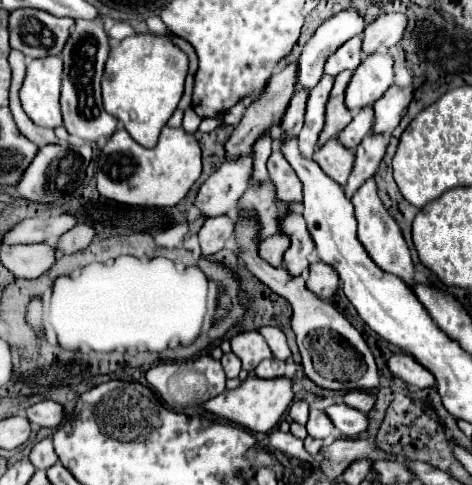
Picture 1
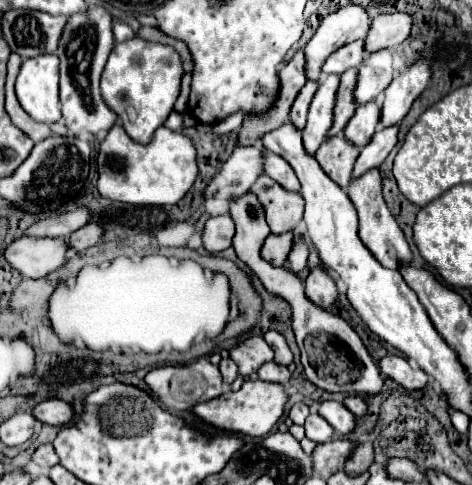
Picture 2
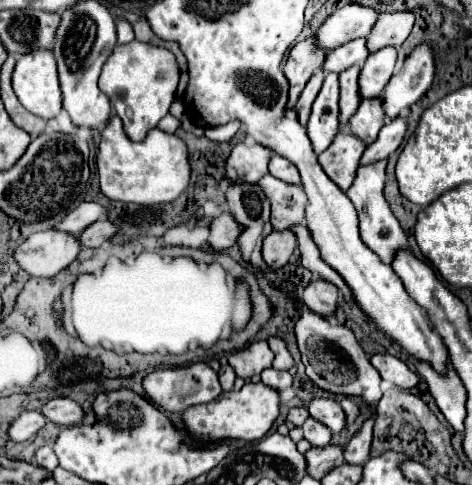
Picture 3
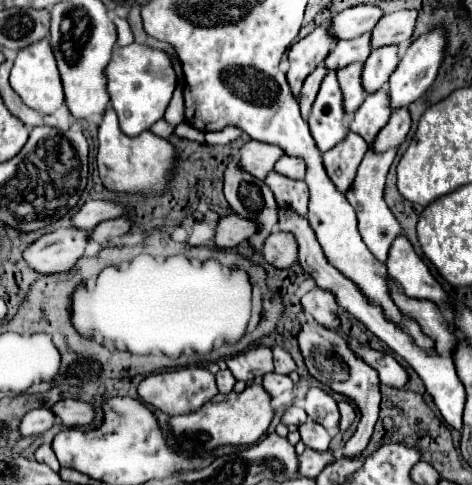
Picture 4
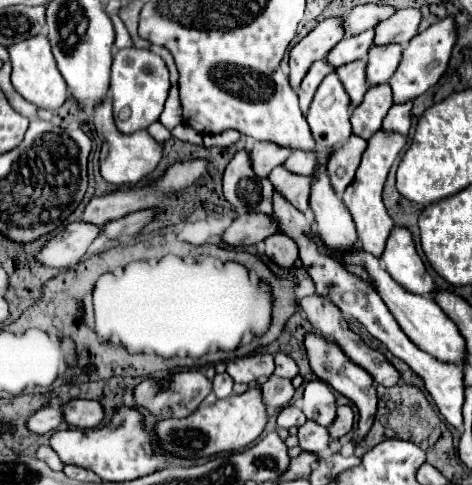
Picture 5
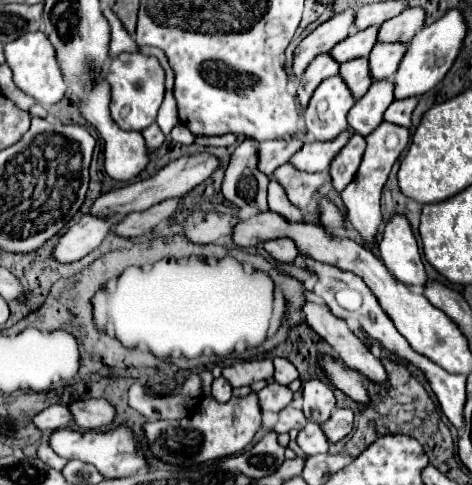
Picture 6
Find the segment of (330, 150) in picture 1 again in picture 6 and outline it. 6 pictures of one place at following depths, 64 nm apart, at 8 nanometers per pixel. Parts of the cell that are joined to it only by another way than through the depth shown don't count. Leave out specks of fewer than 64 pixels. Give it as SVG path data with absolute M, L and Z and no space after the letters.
M354 134L348 140L348 144L342 148L342 152L338 152L338 156L332 160L330 176L332 176L332 186L338 192L342 192L354 180L358 166L362 162L362 156L364 156L364 148L366 148L364 136Z

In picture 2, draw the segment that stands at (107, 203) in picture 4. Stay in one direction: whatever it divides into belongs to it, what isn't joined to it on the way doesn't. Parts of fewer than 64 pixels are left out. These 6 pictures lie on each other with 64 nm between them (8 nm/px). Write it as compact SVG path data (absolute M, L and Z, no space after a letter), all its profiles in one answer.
M78 206L72 212L42 220L38 224L32 224L26 234L30 236L52 236L52 238L66 238L84 224L88 224L92 218L92 212L88 212L86 206Z

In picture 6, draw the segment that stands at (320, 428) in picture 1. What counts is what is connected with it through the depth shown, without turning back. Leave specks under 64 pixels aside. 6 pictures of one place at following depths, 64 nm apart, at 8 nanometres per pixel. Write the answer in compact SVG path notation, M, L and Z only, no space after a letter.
M308 422L308 424L300 430L296 442L298 442L298 446L306 452L306 456L314 456L314 454L328 452L328 440L326 440L326 436L322 434L320 426L314 424L314 422Z

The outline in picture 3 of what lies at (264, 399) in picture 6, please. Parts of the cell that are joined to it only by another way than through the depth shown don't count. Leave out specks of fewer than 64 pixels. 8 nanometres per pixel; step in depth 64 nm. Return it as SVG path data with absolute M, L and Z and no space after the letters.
M266 368L262 372L262 382L268 384L270 388L274 388L276 392L284 392L286 388L292 386L292 376L288 372L278 372L274 368Z

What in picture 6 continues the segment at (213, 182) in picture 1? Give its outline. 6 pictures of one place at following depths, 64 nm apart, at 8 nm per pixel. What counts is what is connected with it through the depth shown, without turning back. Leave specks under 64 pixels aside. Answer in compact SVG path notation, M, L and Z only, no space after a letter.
M296 132L292 136L280 138L280 140L266 140L258 144L258 166L260 170L270 176L278 166L290 162L290 158L302 148L306 134Z

